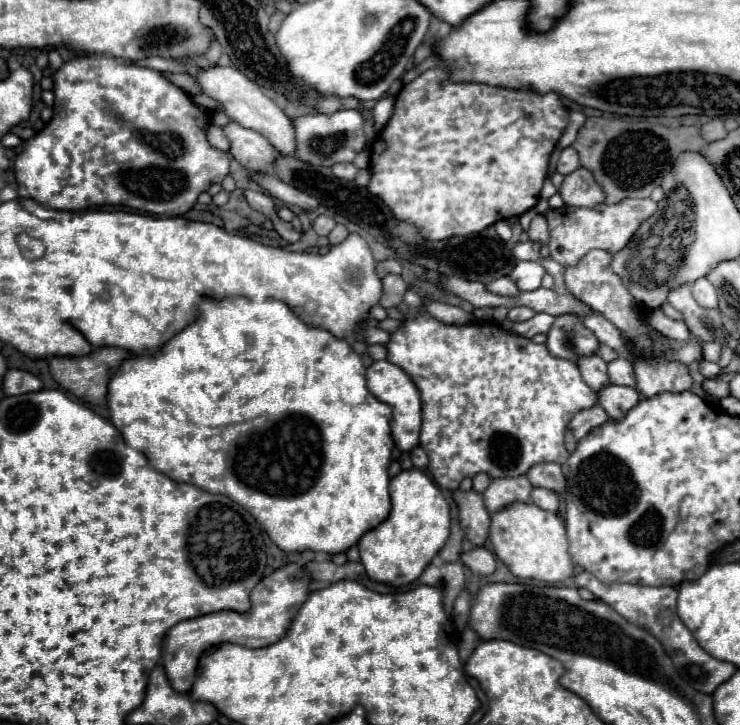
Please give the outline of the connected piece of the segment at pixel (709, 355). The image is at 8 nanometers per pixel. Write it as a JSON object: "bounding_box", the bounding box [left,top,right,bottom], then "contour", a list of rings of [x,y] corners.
{"bounding_box":[704,340,722,362],"contour":[[[720,340],[706,342],[706,344],[704,344],[704,358],[706,358],[706,360],[712,360],[712,362],[718,362],[718,358],[720,358],[720,350],[722,350]]]}

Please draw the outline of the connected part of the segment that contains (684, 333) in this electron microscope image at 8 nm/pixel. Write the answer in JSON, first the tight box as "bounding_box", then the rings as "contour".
{"bounding_box":[650,308,690,342],"contour":[[[660,308],[650,312],[650,324],[654,326],[654,330],[664,334],[666,338],[672,338],[672,340],[678,340],[678,342],[686,342],[690,338],[688,326],[684,322],[668,318]]]}

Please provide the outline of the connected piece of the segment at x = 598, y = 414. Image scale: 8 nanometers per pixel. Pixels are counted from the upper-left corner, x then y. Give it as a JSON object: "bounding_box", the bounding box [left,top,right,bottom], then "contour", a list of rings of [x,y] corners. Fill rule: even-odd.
{"bounding_box":[564,404,608,452],"contour":[[[598,404],[592,406],[592,408],[576,412],[576,416],[570,420],[570,424],[566,428],[566,438],[564,438],[566,450],[574,452],[580,438],[584,438],[592,428],[596,428],[596,426],[600,426],[604,422],[608,422],[608,416],[606,416],[604,408],[600,408]]]}

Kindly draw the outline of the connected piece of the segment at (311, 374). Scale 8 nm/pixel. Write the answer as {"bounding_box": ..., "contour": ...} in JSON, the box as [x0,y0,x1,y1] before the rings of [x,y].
{"bounding_box":[108,296,394,554],"contour":[[[246,296],[232,298],[202,298],[196,320],[162,344],[148,356],[128,356],[108,380],[108,414],[110,422],[120,430],[124,442],[142,452],[150,466],[176,482],[196,484],[210,494],[224,494],[240,504],[268,532],[270,540],[284,552],[328,552],[338,554],[354,546],[368,528],[376,528],[388,516],[388,466],[392,460],[394,440],[390,432],[392,408],[366,388],[366,368],[362,358],[352,350],[348,340],[336,338],[324,328],[304,324],[282,300],[248,300]]]}

